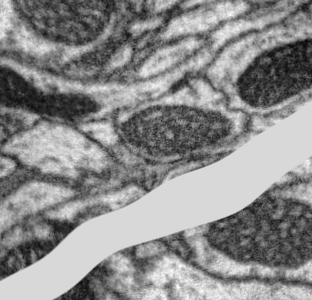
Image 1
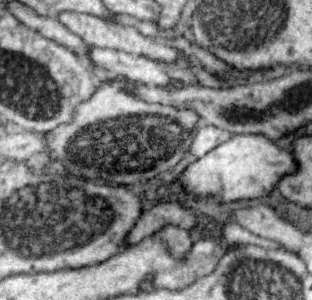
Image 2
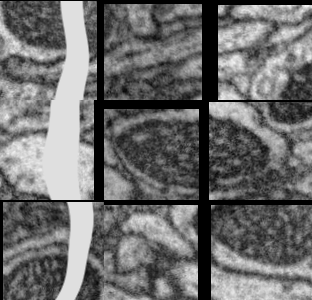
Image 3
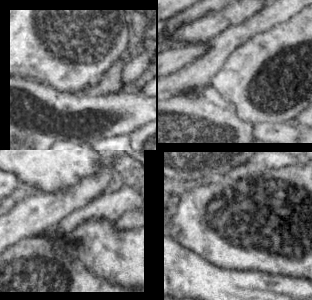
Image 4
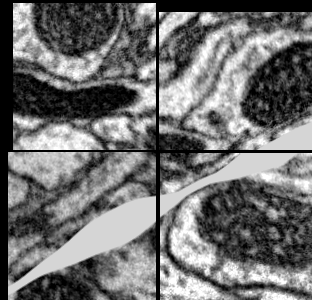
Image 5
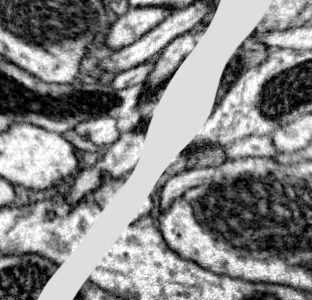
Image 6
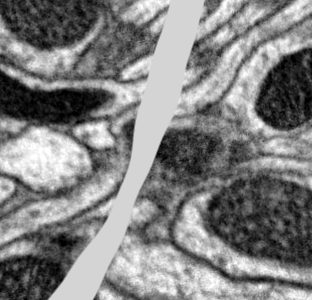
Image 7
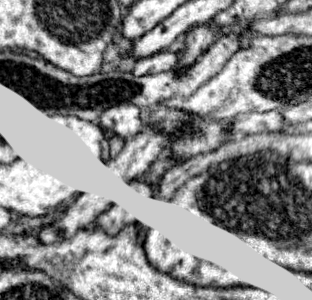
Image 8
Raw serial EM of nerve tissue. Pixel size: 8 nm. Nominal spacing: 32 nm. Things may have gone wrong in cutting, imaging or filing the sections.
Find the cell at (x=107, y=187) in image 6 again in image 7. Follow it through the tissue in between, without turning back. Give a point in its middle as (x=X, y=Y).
(x=139, y=211)

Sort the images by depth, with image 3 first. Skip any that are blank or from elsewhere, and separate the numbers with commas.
3, 2, 1, 4, 7, 5, 8, 6

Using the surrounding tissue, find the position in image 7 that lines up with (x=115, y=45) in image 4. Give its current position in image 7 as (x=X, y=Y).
(x=92, y=28)

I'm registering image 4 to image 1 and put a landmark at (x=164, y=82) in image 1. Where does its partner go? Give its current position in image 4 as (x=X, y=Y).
(x=172, y=83)

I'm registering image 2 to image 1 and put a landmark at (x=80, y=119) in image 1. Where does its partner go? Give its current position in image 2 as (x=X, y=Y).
(x=226, y=127)

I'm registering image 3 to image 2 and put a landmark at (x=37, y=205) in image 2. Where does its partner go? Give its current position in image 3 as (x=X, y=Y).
(x=286, y=211)

